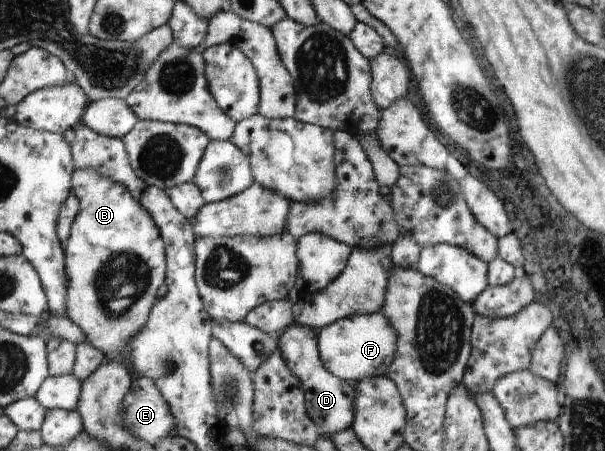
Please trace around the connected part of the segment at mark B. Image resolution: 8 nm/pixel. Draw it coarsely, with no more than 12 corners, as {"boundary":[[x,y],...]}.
{"boundary":[[77,169],[66,313],[119,360],[166,280],[154,218]]}

